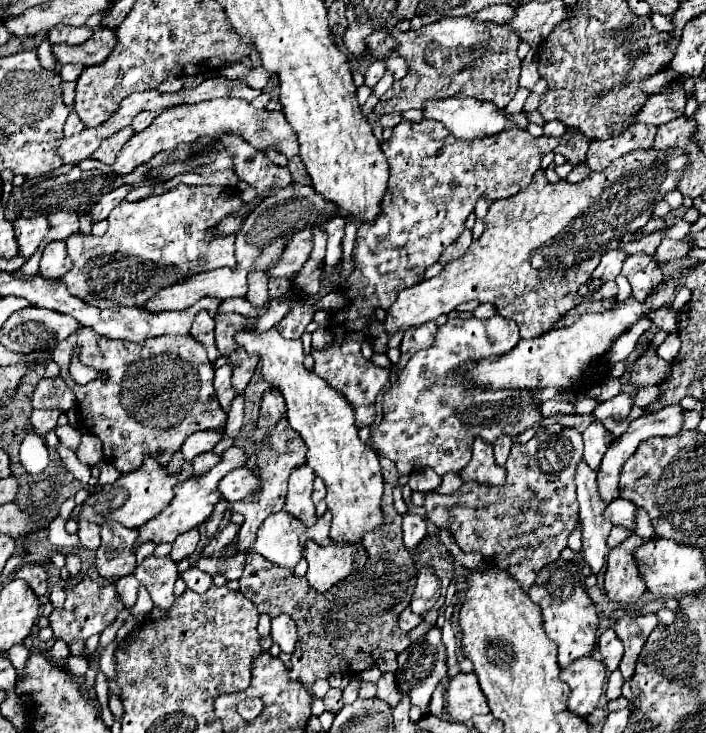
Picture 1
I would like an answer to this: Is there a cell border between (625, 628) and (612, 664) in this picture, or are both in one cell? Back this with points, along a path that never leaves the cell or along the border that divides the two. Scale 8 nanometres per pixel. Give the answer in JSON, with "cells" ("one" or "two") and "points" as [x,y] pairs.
{"cells":"two","points":[[611,627],[615,631],[615,634],[617,634],[617,638],[622,642],[622,647],[624,647],[623,659],[621,660],[619,669]]}

